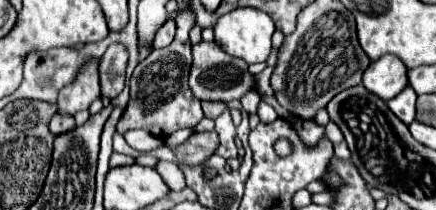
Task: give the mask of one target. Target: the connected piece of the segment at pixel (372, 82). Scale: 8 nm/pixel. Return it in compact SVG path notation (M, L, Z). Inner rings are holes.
M382 55L378 61L372 61L368 65L368 69L364 71L364 77L362 77L362 85L370 93L388 101L388 99L396 97L408 85L406 73L408 73L408 69L402 65L402 61L398 57Z

